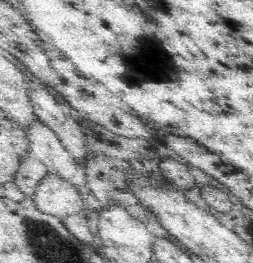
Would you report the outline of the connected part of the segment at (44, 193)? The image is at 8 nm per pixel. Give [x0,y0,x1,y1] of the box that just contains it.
[32,172,84,218]

